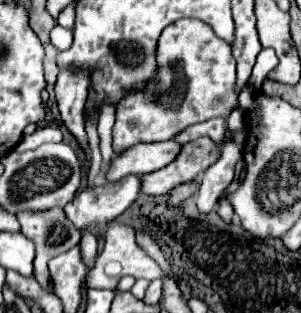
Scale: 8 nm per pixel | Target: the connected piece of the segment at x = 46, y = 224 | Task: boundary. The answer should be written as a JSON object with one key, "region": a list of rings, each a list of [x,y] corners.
{"region":[[[52,208],[40,214],[18,214],[18,222],[22,234],[36,244],[34,278],[48,294],[52,294],[54,282],[48,270],[48,260],[78,246],[82,234],[68,222],[68,218],[64,218],[62,208]]]}

